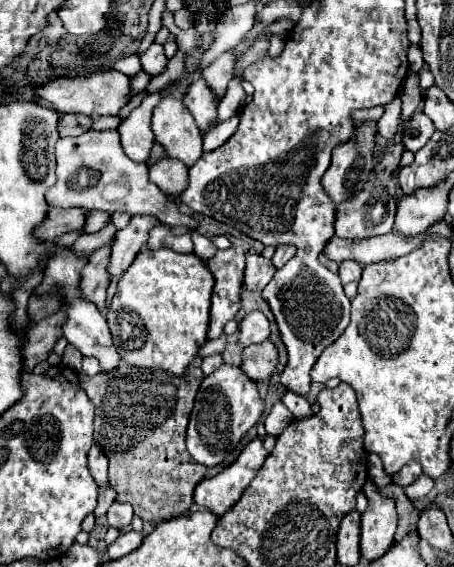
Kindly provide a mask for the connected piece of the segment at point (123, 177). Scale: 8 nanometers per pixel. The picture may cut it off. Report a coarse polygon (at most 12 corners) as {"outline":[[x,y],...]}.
{"outline":[[119,133],[55,145],[51,207],[153,215],[197,229],[147,181]]}

